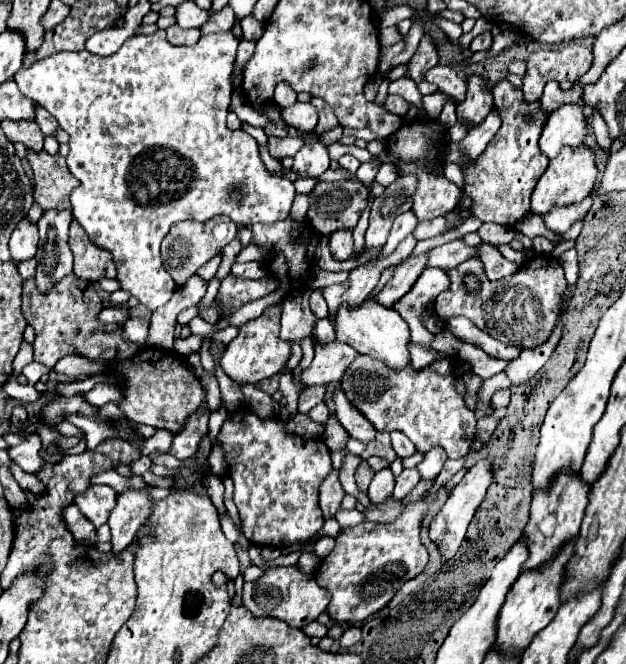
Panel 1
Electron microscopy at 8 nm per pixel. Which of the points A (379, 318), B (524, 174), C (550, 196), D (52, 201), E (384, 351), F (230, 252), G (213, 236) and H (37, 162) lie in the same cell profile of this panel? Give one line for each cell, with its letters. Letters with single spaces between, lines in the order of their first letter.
A E
B
C
D H
F
G

